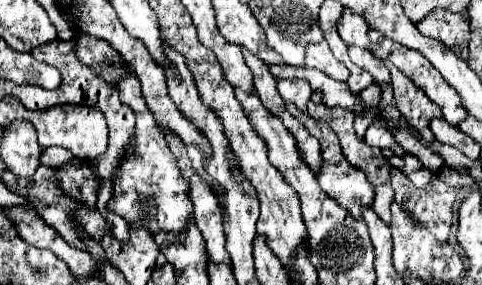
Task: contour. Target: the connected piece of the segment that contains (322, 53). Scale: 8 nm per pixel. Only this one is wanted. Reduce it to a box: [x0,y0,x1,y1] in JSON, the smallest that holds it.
[305,41,349,81]

